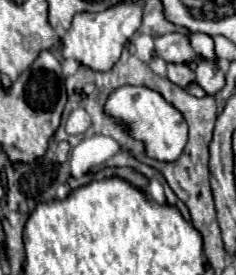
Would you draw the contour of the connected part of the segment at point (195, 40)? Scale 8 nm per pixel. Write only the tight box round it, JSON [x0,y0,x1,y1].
[188,32,216,60]

